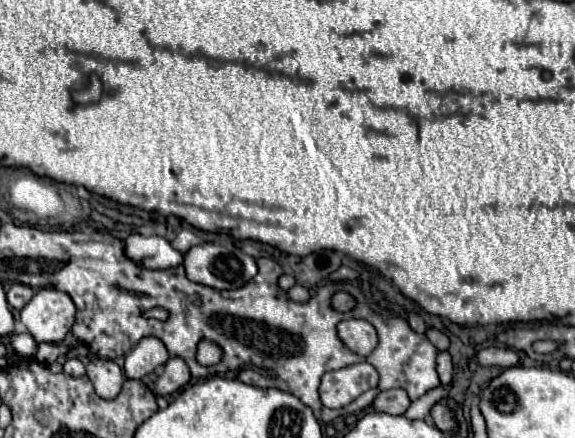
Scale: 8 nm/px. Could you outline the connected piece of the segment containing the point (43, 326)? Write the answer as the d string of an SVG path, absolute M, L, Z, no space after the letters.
M40 289L22 309L22 323L38 343L60 343L74 323L76 307L68 293Z

